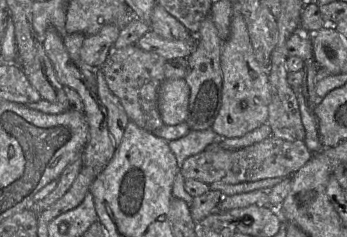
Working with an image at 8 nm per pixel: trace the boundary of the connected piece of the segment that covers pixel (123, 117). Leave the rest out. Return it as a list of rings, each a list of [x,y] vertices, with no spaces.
[[[101,70],[97,73],[97,94],[107,111],[108,129],[114,144],[118,147],[130,120],[118,97],[109,89]]]

